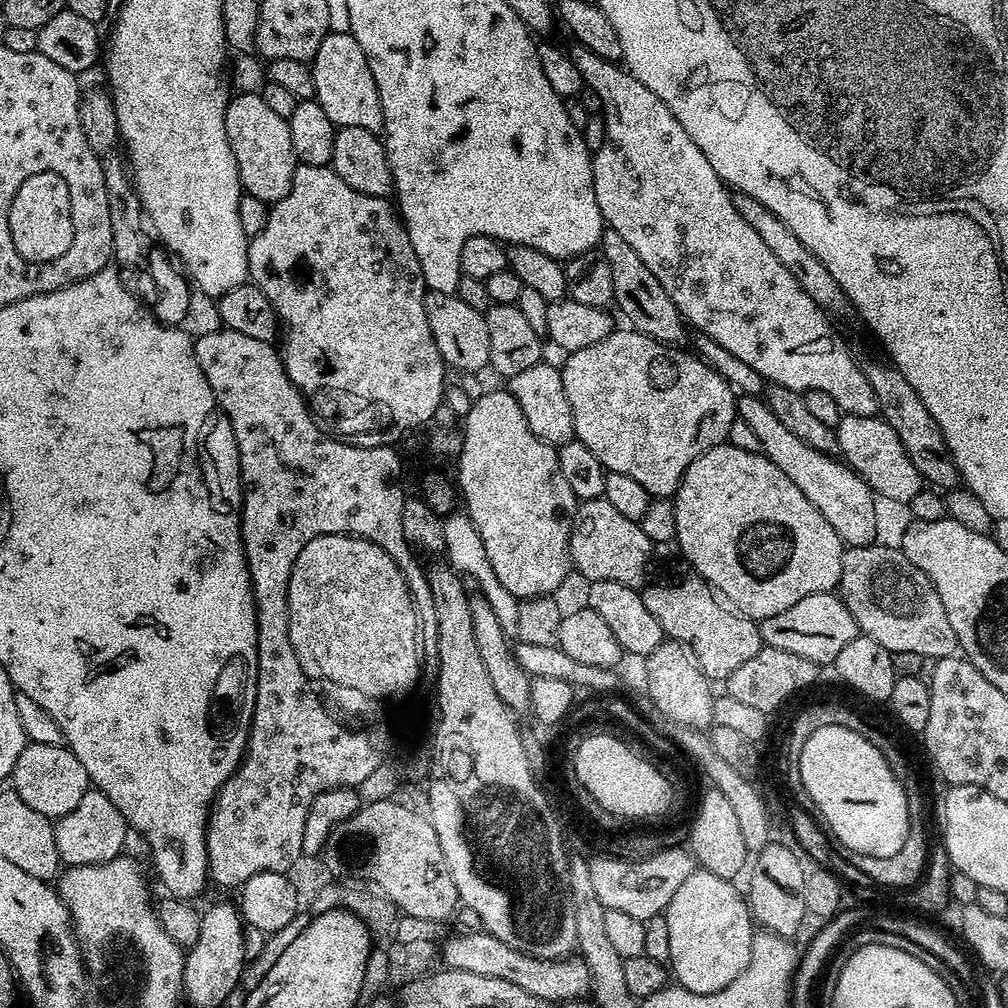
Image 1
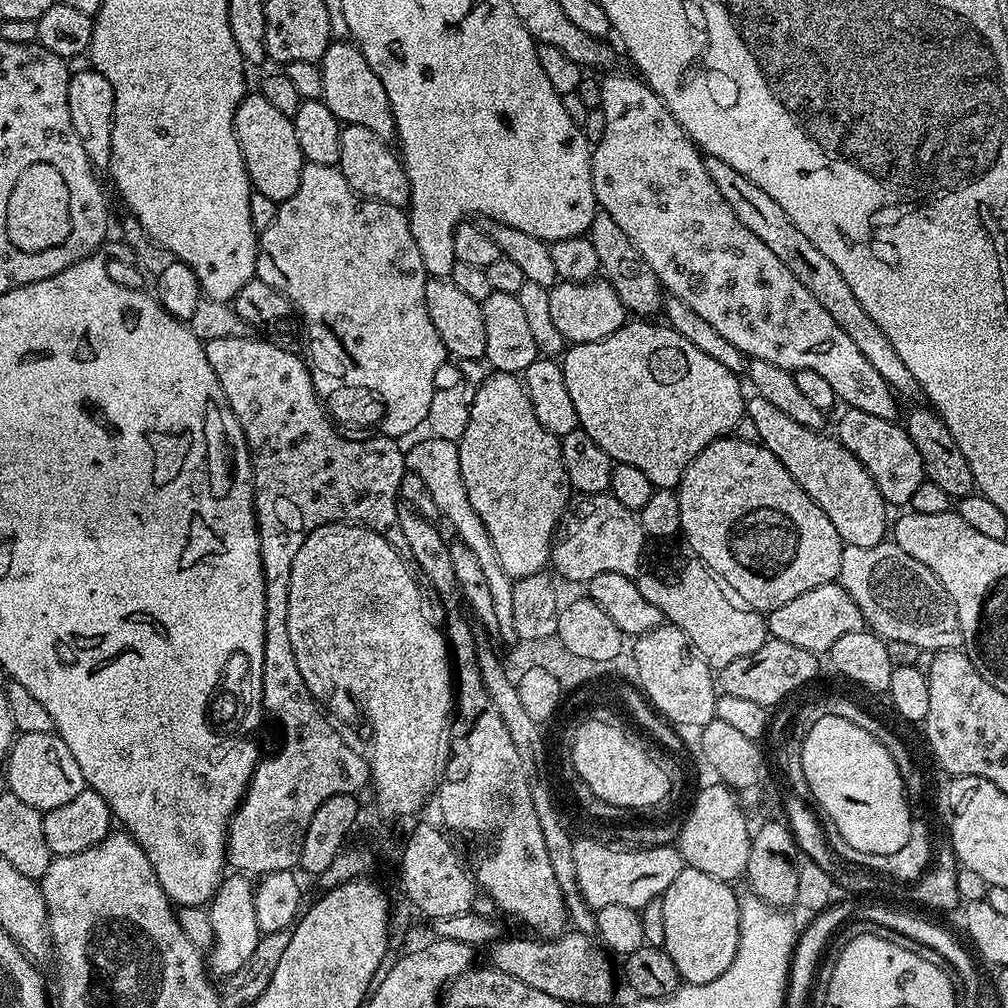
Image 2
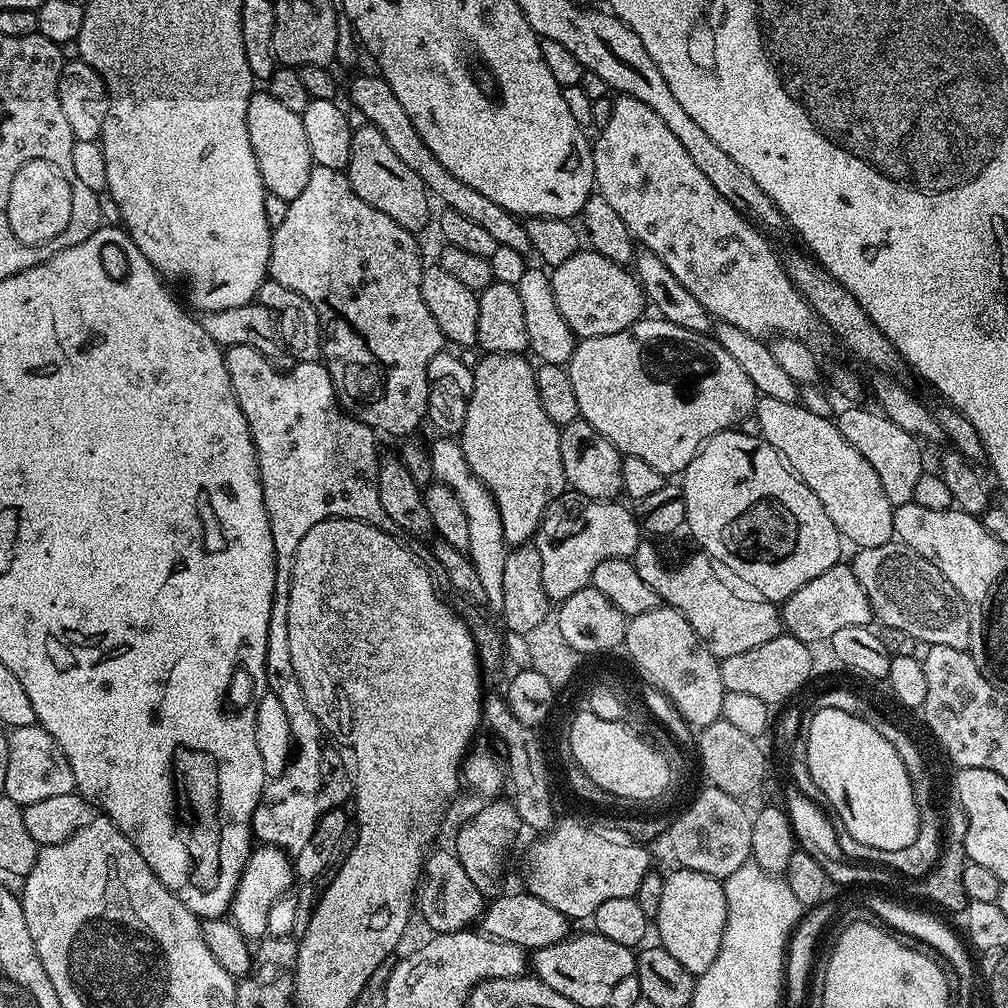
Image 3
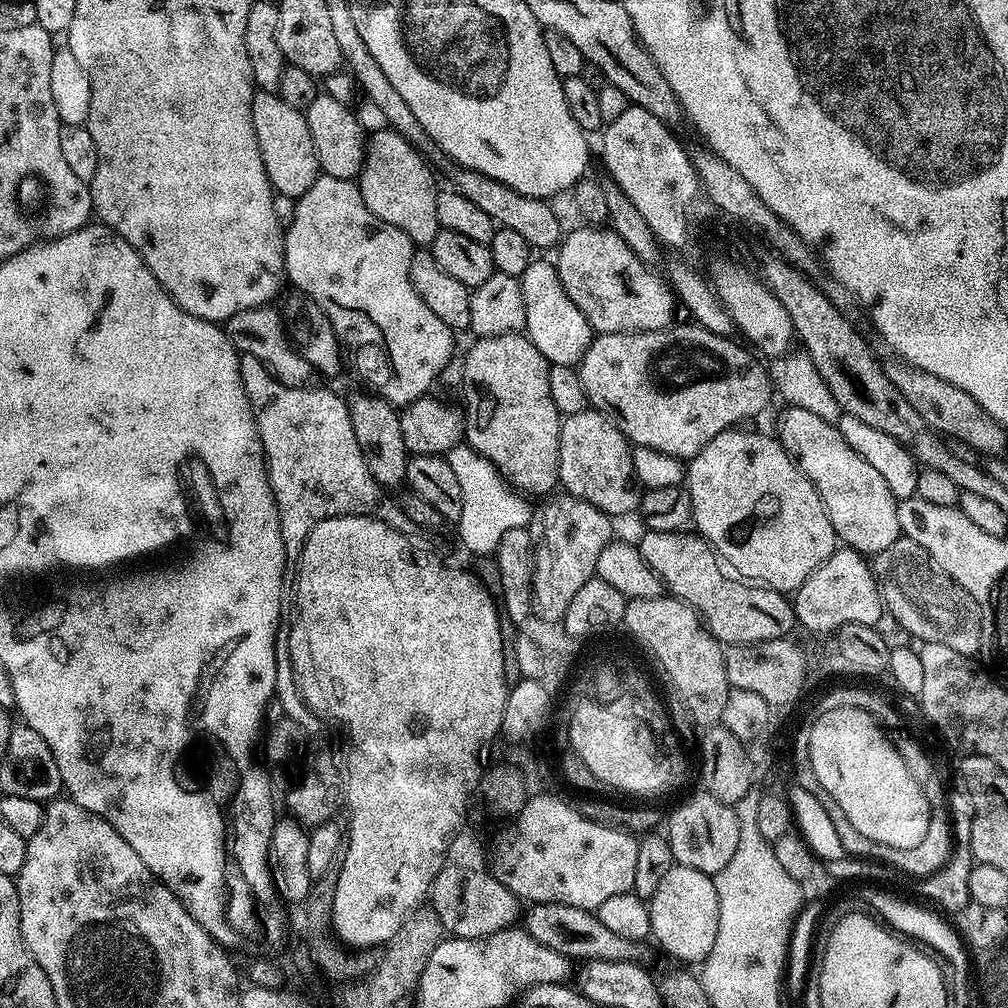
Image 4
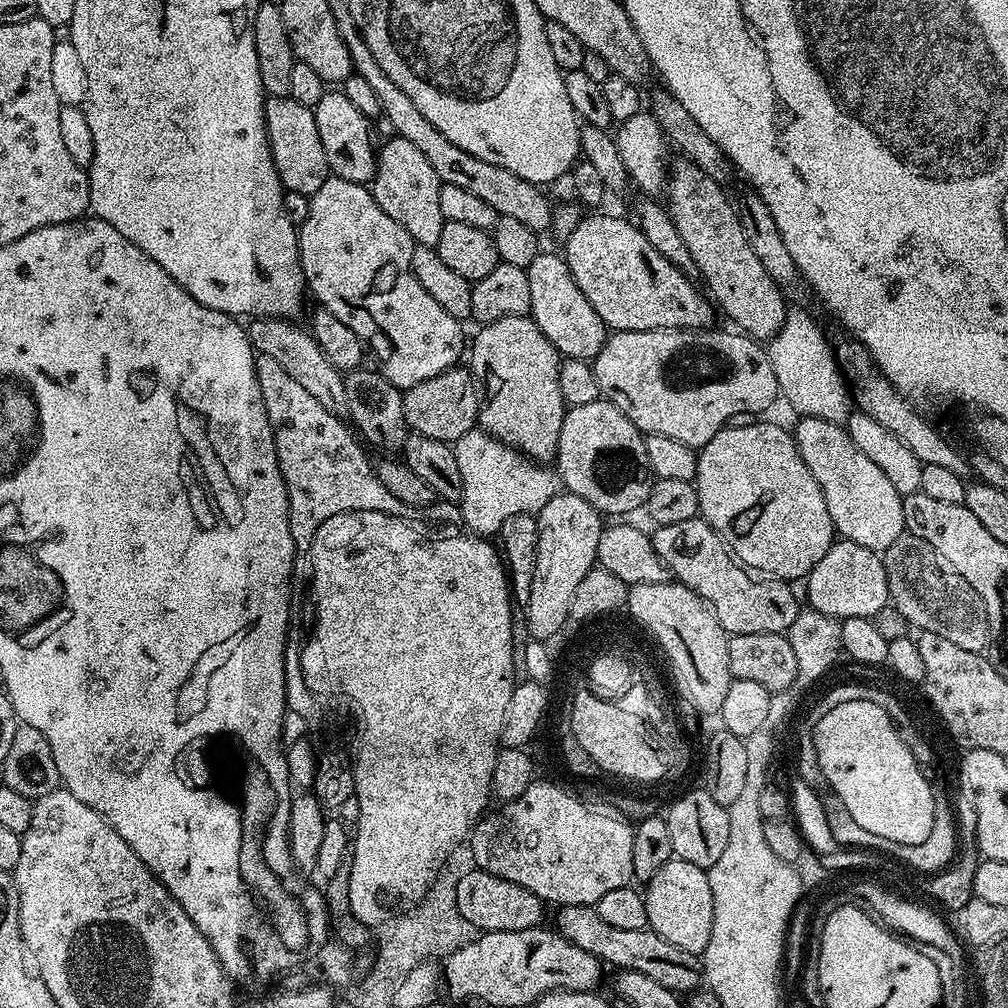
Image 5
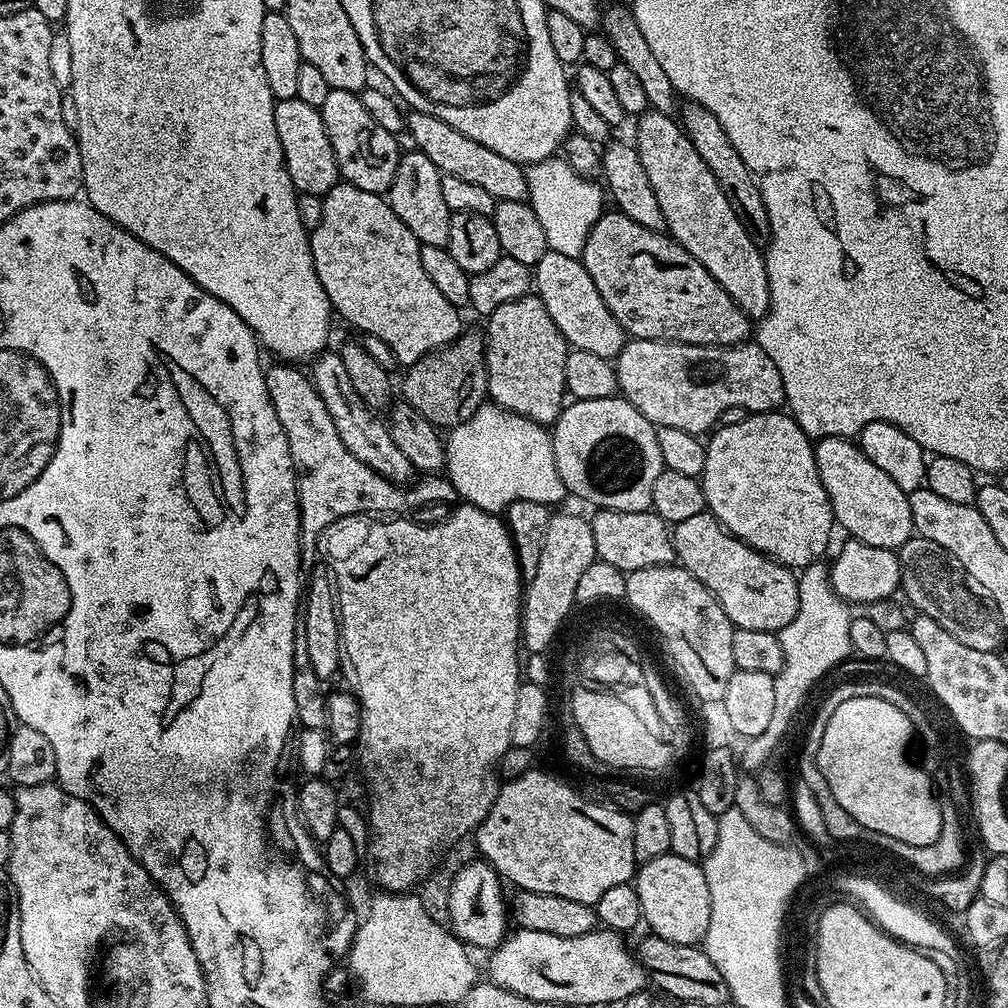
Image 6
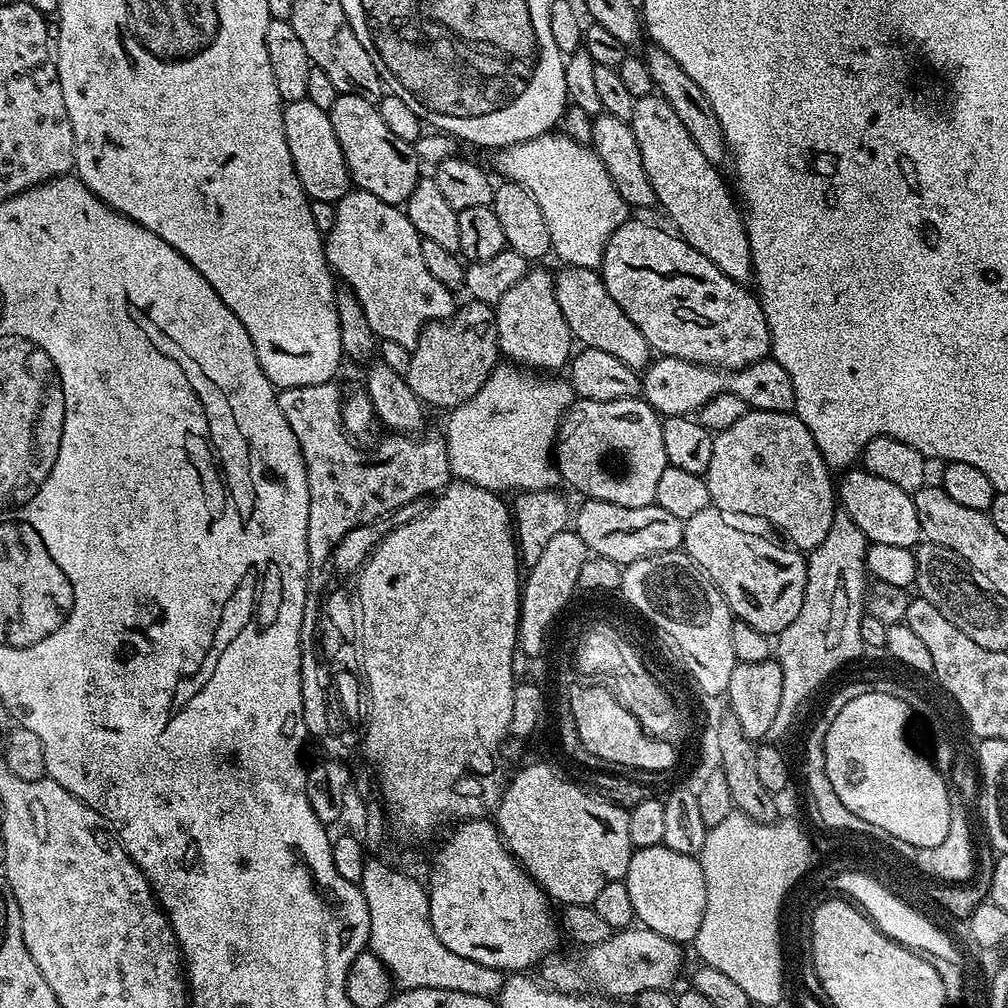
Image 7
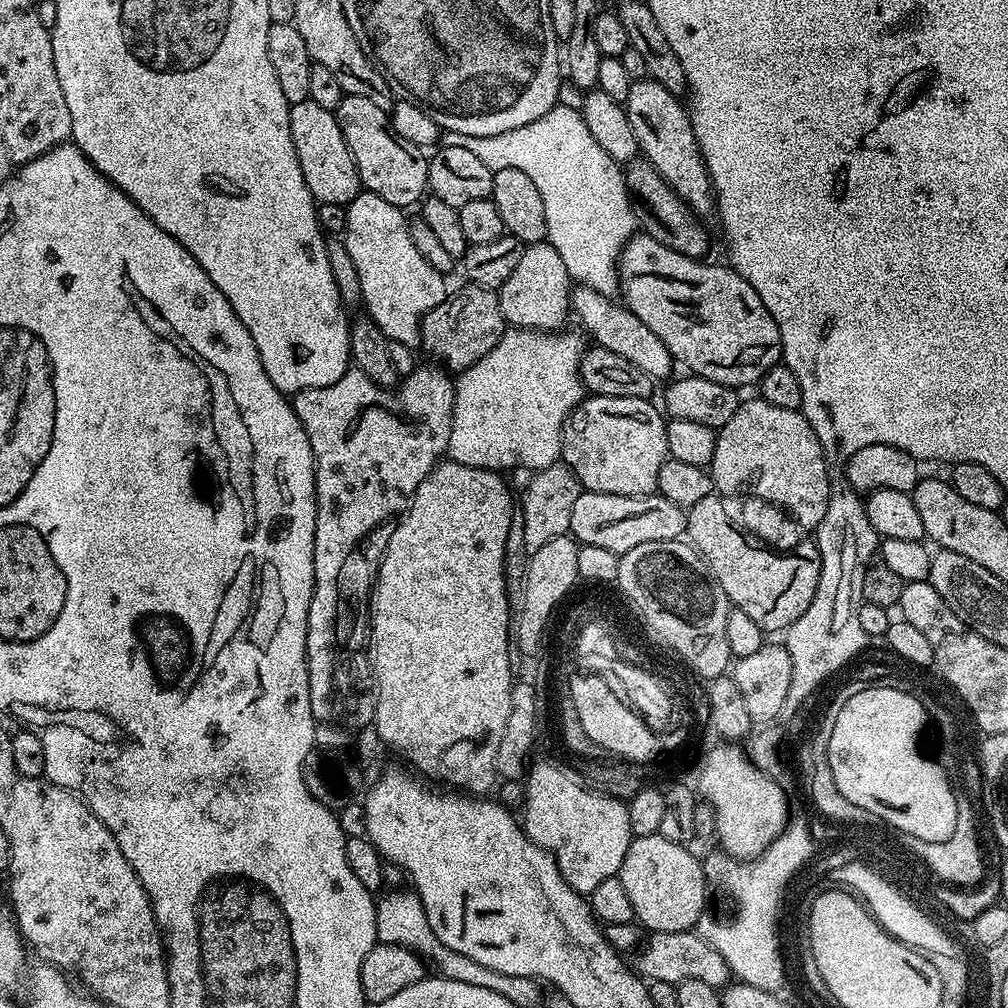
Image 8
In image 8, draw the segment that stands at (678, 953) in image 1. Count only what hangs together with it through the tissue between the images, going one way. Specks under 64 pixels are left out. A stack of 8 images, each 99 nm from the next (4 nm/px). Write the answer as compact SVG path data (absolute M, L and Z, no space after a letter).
M659 834L632 837L618 875L634 906L636 920L649 933L690 932L701 923L710 881L704 875L701 857L692 850Z

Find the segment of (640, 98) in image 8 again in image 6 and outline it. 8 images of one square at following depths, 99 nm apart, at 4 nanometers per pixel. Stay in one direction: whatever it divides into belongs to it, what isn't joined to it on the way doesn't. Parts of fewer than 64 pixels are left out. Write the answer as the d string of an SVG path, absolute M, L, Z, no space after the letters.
M649 110L643 112L635 124L634 147L662 208L667 235L710 270L710 278L734 298L749 321L763 320L770 306L770 282L766 278L764 252L761 245L746 234L742 222L738 222L738 214L730 210L730 202L726 202L718 178L710 174L710 166L702 162L698 150L694 150L694 142L690 142L673 117Z

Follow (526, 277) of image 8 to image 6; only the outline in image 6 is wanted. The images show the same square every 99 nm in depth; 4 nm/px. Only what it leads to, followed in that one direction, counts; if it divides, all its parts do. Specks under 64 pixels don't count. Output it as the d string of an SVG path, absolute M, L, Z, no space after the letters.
M529 294L514 302L506 302L506 306L498 306L498 310L486 317L486 324L488 332L484 336L484 361L488 371L488 396L491 403L545 426L555 424L566 407L564 383L570 345L558 326L554 326L554 318L546 314L546 306L542 306L539 296Z

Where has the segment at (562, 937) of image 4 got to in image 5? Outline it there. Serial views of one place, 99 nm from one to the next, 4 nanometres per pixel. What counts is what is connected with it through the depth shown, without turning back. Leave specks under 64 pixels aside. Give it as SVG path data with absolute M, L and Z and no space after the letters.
M566 904L559 909L556 916L555 931L570 941L574 946L582 946L588 954L594 954L605 965L613 964L613 969L627 970L646 974L646 978L654 978L666 990L677 994L691 994L701 987L702 964L693 953L678 950L666 938L662 938L651 928L642 930L621 930L602 922L598 918L595 907L586 904Z

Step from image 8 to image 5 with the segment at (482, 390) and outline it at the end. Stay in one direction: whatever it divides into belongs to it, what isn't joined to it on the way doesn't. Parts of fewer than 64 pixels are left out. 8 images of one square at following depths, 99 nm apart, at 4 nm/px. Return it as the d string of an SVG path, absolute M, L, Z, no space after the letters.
M473 430L462 434L454 442L454 451L462 473L462 498L458 507L463 523L468 523L469 533L491 537L499 533L506 518L538 513L561 491L560 477L551 467L528 459L523 452L494 439L489 432Z

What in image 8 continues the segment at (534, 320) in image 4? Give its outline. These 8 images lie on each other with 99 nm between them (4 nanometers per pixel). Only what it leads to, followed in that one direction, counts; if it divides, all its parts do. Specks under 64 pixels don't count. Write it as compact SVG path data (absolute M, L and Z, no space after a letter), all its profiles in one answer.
M576 286L572 290L570 308L574 316L580 319L579 327L589 337L592 335L596 339L593 341L599 347L614 350L614 354L622 354L622 358L630 358L631 364L638 366L638 370L646 370L646 374L650 374L653 381L667 381L673 375L671 372L674 357L670 350L666 350L666 342L662 342L662 338L658 338L658 334L654 334L654 330L650 330L650 326L646 326L646 322L642 322L642 318L635 316L623 303L612 303L616 302L611 296L603 296L593 288Z

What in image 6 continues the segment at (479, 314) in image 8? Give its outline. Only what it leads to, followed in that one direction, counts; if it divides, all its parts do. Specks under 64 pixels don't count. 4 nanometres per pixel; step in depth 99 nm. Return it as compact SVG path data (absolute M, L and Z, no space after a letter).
M465 331L454 343L427 352L418 362L407 365L405 372L403 403L414 406L437 429L454 429L473 416L488 396L484 336Z

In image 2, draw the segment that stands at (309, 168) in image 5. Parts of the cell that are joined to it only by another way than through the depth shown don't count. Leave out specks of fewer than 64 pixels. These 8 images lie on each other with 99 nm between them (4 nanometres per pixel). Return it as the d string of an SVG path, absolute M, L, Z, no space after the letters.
M252 90L245 95L234 114L234 130L253 189L277 202L294 195L298 182L302 182L306 161L302 146L298 146L298 134L294 134L292 117L280 113L273 104L266 102L259 90Z

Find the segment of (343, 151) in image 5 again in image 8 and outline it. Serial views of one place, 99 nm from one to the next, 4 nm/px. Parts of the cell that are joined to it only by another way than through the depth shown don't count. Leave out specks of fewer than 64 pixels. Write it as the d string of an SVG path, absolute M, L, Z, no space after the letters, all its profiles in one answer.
M345 94L335 113L342 138L346 138L346 146L350 146L350 154L358 166L361 185L399 208L408 210L411 204L419 205L428 188L429 157L425 149L414 146L414 142L394 130L389 109L370 102L370 98Z

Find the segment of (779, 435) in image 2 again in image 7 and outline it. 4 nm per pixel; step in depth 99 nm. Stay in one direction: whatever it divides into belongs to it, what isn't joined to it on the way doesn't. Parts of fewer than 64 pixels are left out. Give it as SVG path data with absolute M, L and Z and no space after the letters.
M856 466L848 471L852 470L838 480L838 504L843 515L852 520L854 526L858 526L858 530L862 530L864 537L873 544L915 549L921 543L922 533L912 493L894 486L894 482L886 482L886 478L878 478L878 474L864 471L863 467Z

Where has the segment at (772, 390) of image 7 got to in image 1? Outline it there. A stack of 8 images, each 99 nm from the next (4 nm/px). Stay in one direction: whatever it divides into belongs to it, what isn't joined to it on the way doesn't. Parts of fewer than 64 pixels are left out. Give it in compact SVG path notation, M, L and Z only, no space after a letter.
M613 330L602 342L594 342L594 346L586 346L586 350L567 353L565 364L562 364L560 373L562 374L562 386L566 386L566 398L570 398L570 410L574 410L574 430L575 439L582 441L586 446L590 446L594 458L602 462L602 466L608 472L627 474L645 488L653 498L675 497L680 479L686 474L690 462L694 462L706 450L717 448L725 443L730 434L731 424L738 419L738 396L734 389L700 356L691 351L683 352L683 347L669 346L661 344L659 340L650 338L646 334L635 330L620 332Z

